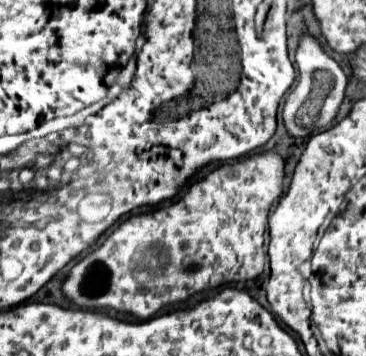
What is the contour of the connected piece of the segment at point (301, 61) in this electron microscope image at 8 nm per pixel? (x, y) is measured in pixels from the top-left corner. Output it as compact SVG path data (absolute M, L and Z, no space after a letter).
M304 33L298 41L296 49L296 65L298 65L298 81L290 89L284 109L282 109L282 119L284 127L290 137L308 137L316 133L318 129L330 125L338 113L338 107L344 99L344 89L348 85L348 77L338 65L334 57L330 57L324 49L324 45L310 33Z

